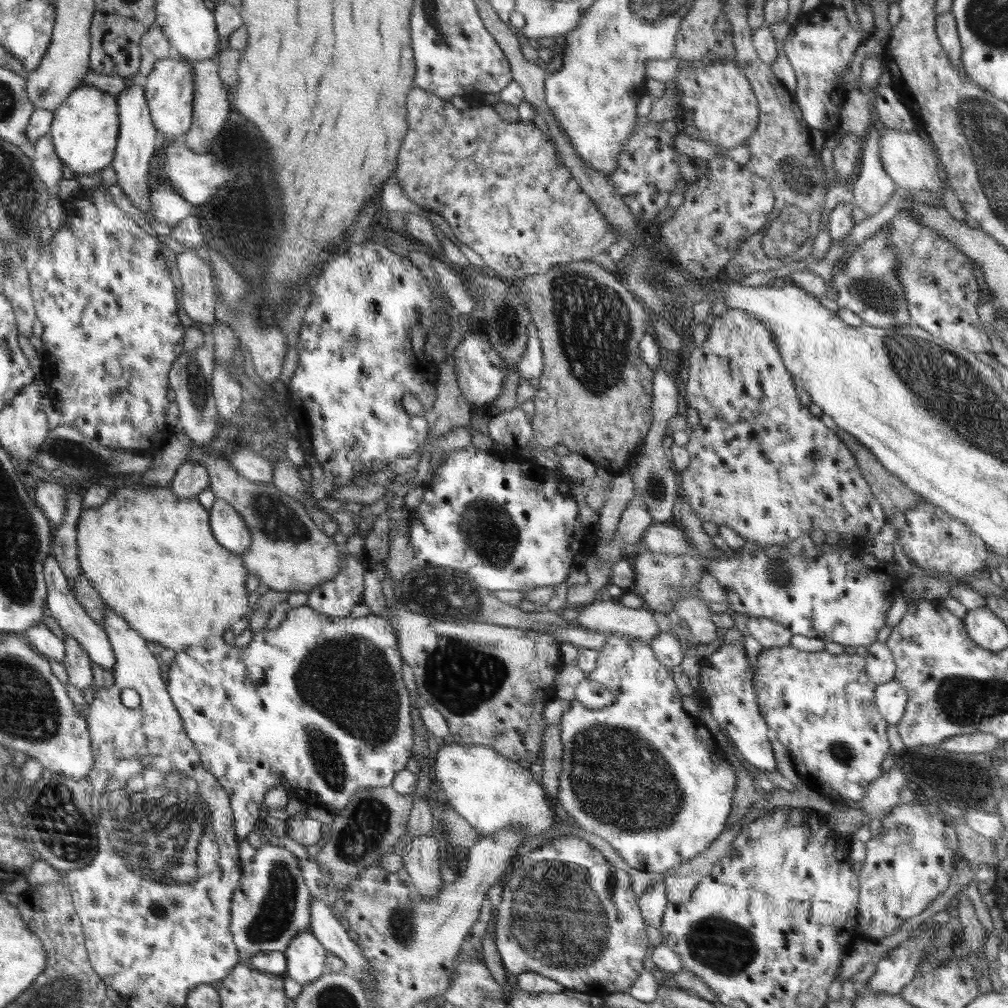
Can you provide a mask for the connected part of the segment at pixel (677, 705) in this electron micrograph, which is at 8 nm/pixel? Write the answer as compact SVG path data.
M608 634L608 642L598 653L597 667L589 672L587 676L590 680L601 682L616 696L612 704L600 710L585 708L582 704L572 701L569 710L564 712L559 728L562 743L562 770L559 776L559 792L557 801L559 802L562 813L575 818L577 826L601 836L606 840L614 851L623 858L632 868L640 872L665 873L670 868L677 868L682 863L693 860L698 854L705 852L714 842L714 839L725 830L725 824L730 816L732 808L732 797L737 785L737 776L732 766L725 759L724 752L717 743L714 735L704 727L701 727L697 716L690 716L682 707L682 694L677 689L673 679L672 668L663 665L654 655L650 646L630 640L628 636L618 636Z

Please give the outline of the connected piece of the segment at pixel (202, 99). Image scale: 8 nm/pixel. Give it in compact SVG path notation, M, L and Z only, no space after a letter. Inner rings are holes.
M174 50L172 55L178 56L179 59L186 59L193 66L195 76L194 122L189 132L186 133L185 146L192 152L208 154L214 136L220 132L230 112L230 100L228 100L228 94L221 79L218 55L206 60L188 59Z

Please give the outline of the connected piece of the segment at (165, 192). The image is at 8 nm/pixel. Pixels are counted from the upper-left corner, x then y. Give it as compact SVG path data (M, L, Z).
M158 183L153 188L150 206L156 225L175 225L189 218L194 210L194 205L190 204L190 201L166 183Z

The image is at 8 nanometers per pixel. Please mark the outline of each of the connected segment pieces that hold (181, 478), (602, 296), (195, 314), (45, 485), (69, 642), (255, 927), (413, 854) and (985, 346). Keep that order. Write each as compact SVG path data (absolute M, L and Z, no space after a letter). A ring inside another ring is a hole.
M186 460L178 467L170 487L178 497L187 499L196 498L205 489L209 488L209 472L202 463Z
M597 260L555 264L545 273L534 273L520 278L516 281L516 286L524 296L525 302L527 302L527 311L531 316L531 322L537 328L543 352L543 372L540 379L538 379L540 389L537 390L533 397L535 402L535 415L531 418L531 427L533 428L531 442L533 446L554 449L557 444L563 444L570 451L586 456L591 463L600 466L611 475L617 476L620 472L627 471L631 460L641 448L641 444L644 442L653 423L651 406L655 370L650 369L638 355L638 343L642 336L646 334L646 314L648 309L629 291L625 283L619 281L611 271L604 269L598 264Z
M183 249L171 256L182 282L182 308L194 321L212 324L215 321L215 290L209 264L192 249Z
M41 479L37 482L35 488L34 500L37 500L38 506L43 510L46 516L50 517L51 522L59 525L62 522L65 513L65 487L60 486L55 481L49 482L46 479Z
M66 636L63 641L66 656L61 662L66 668L69 676L69 681L72 686L75 686L79 691L86 690L88 686L93 685L93 672L91 669L91 660L86 654L86 650L70 636Z
M268 843L257 848L254 860L246 865L246 876L241 877L242 888L237 888L238 896L233 896L234 924L229 924L230 932L234 932L234 944L237 944L241 957L247 961L250 957L261 953L286 951L293 939L301 932L309 930L311 926L312 896L308 892L308 886L304 884L298 859L285 847Z
M431 833L428 836L409 836L403 835L401 838L397 852L401 856L403 867L409 874L410 884L416 892L423 894L423 896L435 896L439 893L442 885L445 884L440 877L440 858L439 852L440 844L438 840Z
M902 208L888 223L888 246L895 248L897 259L897 277L900 279L906 297L912 324L926 329L942 342L960 349L990 353L991 344L984 327L980 324L977 308L980 305L980 288L972 268L972 263L965 254L958 252L948 239L938 235L938 231L924 226L917 216L909 214L909 208Z

